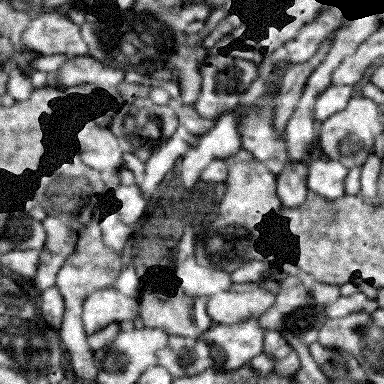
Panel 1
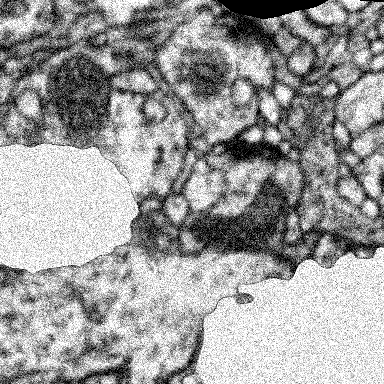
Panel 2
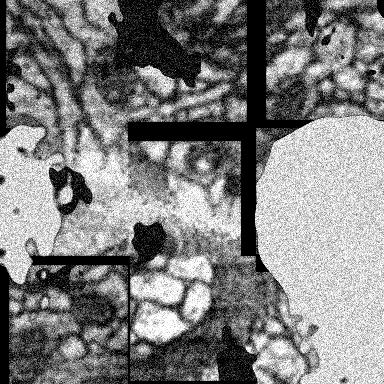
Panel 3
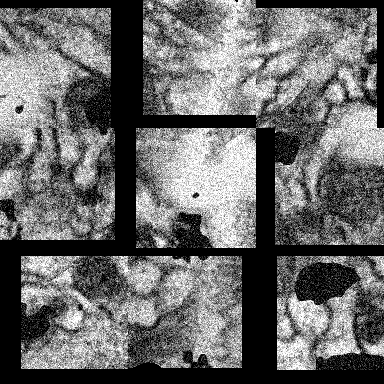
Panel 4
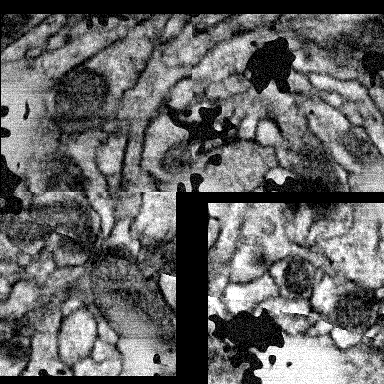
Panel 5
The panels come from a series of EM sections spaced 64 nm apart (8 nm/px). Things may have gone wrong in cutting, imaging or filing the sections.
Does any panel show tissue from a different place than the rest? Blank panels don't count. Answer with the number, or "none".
2

